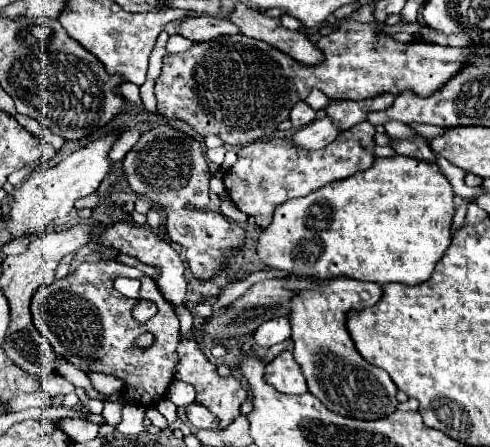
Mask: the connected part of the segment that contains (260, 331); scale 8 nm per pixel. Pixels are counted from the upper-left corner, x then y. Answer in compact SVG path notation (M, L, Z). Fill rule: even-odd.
M273 318L263 322L255 332L253 332L253 340L255 344L269 348L273 344L279 344L283 340L291 338L291 326L287 318Z

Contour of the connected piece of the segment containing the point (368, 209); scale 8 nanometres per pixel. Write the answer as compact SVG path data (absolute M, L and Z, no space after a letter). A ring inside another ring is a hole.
M409 156L375 158L371 170L353 174L343 182L331 182L305 198L295 198L277 206L273 222L263 230L257 242L257 256L265 266L295 274L297 278L337 278L349 276L375 284L399 282L417 286L425 282L435 264L451 246L451 222L455 214L453 188L437 162L415 160Z

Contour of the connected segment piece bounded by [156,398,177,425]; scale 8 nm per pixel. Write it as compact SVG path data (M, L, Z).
M167 398L164 401L159 402L156 408L165 416L169 425L171 425L177 418L177 407Z

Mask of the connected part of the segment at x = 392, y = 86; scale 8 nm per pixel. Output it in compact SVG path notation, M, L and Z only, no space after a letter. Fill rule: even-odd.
M351 18L341 20L339 28L327 36L321 36L315 46L323 52L323 60L311 66L297 62L267 42L253 40L245 34L215 38L211 42L193 44L185 52L167 54L163 58L161 76L155 80L157 110L161 116L187 122L201 136L215 134L231 146L247 146L251 142L271 138L271 134L277 130L277 124L287 120L291 108L299 100L305 100L313 88L321 90L333 100L365 100L383 92L399 94L403 90L413 90L419 96L431 96L435 90L439 90L439 86L443 86L443 82L447 82L447 78L453 78L463 68L463 62L469 56L467 48L449 48L427 42L401 44L385 36L379 22L361 24Z

